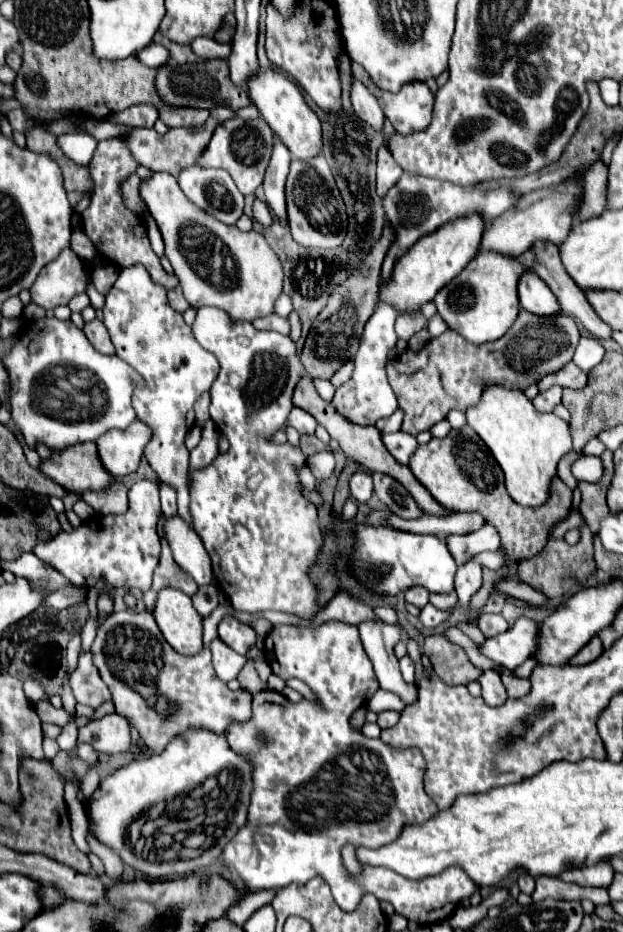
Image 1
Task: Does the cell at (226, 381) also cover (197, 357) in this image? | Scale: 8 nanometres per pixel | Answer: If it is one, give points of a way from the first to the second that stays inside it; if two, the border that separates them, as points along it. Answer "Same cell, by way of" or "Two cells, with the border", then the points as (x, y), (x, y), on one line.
Two cells, with the border (191, 326), (196, 341), (204, 349), (211, 351), (219, 361), (219, 373), (214, 383), (212, 383), (212, 388), (209, 392)

